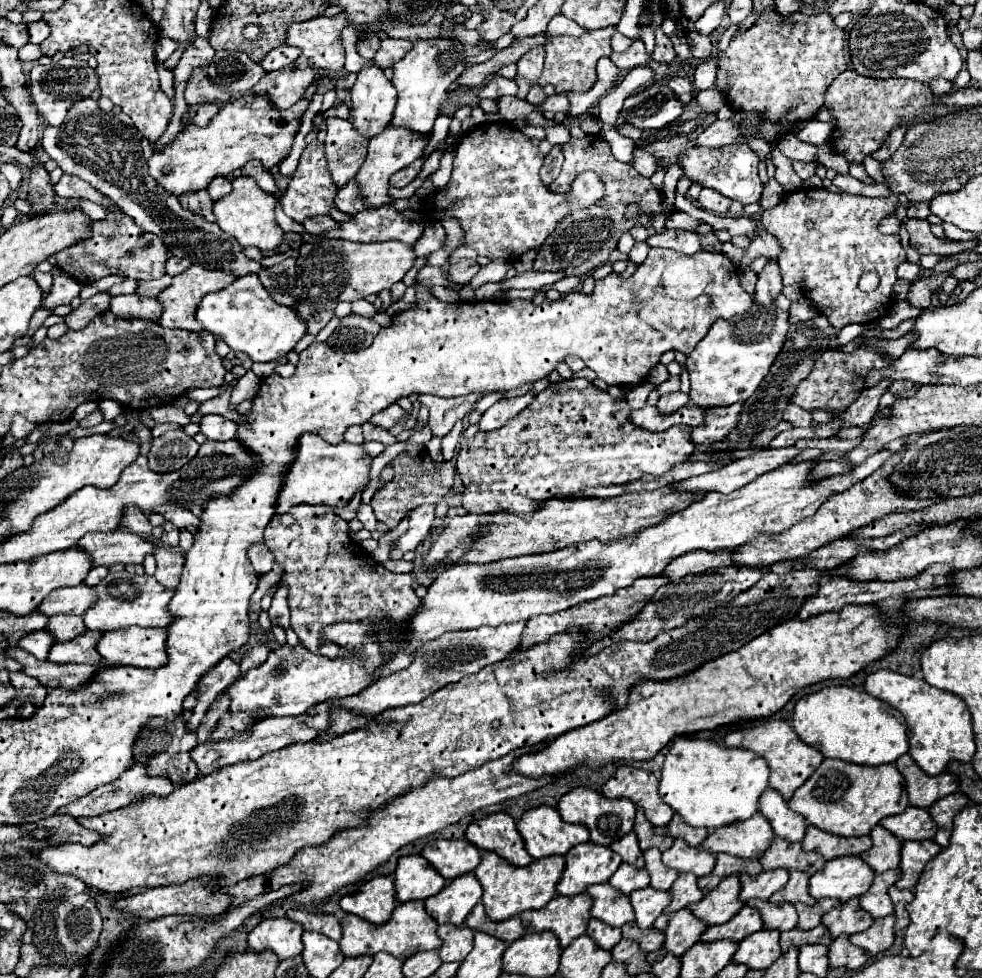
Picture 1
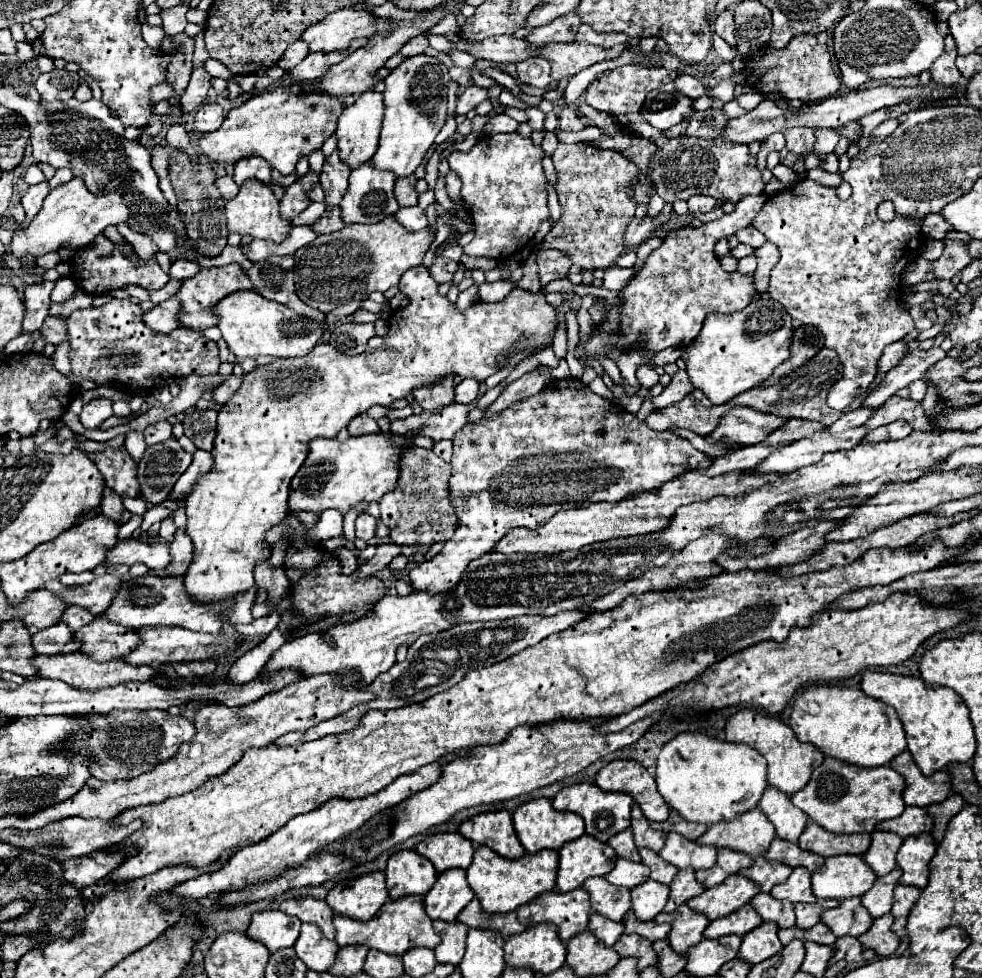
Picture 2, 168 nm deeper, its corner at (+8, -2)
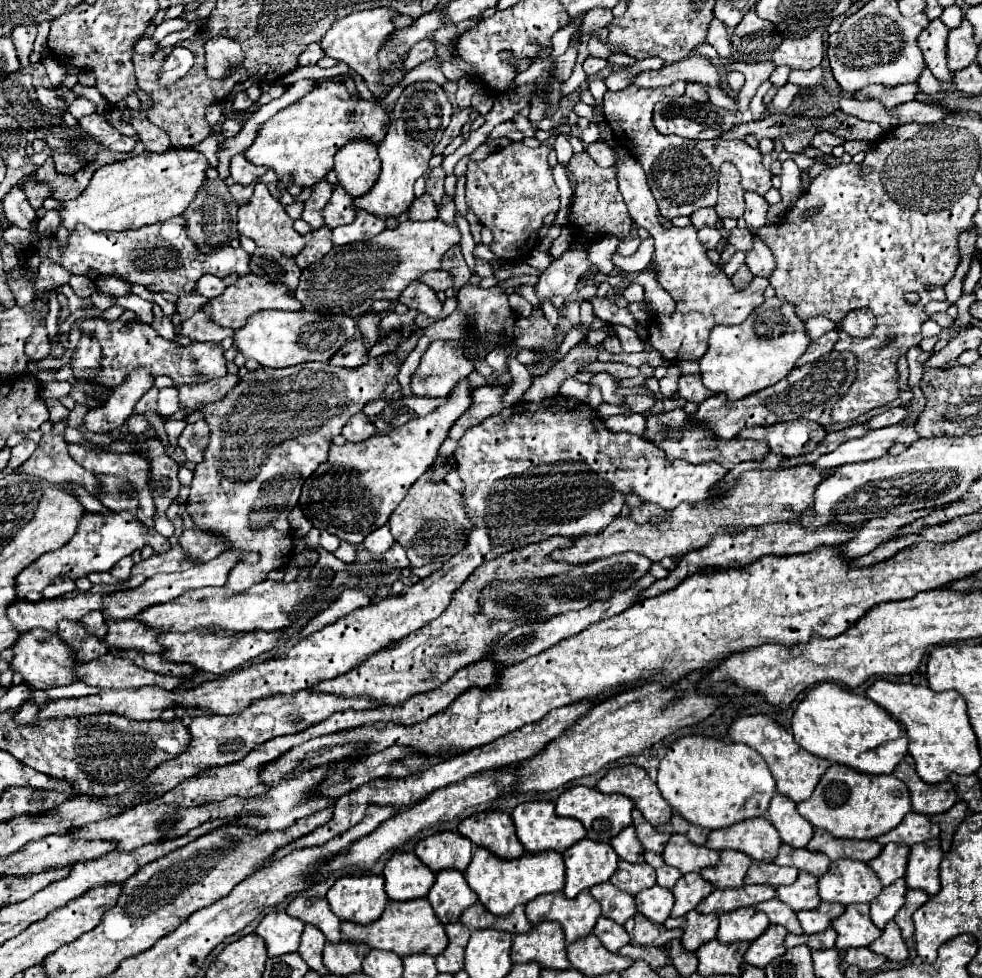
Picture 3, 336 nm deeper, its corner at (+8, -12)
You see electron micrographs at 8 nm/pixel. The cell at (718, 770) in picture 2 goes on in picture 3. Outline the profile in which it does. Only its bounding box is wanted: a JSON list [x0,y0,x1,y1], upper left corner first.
[656,736,776,830]

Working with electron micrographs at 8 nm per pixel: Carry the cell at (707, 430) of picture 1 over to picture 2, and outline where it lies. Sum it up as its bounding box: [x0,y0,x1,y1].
[706,408,788,446]

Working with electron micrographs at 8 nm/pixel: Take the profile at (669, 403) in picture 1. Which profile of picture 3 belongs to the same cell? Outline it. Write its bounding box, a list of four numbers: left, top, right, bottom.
[678,374,710,402]

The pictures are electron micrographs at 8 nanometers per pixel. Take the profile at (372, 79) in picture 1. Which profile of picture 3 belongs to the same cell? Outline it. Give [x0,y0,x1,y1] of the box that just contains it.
[334,138,378,196]

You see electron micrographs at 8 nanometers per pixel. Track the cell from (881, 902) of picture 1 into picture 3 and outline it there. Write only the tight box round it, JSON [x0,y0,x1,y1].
[870,878,906,930]

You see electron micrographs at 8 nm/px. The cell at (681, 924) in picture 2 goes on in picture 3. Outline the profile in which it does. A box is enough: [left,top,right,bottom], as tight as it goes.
[682,912,718,952]

